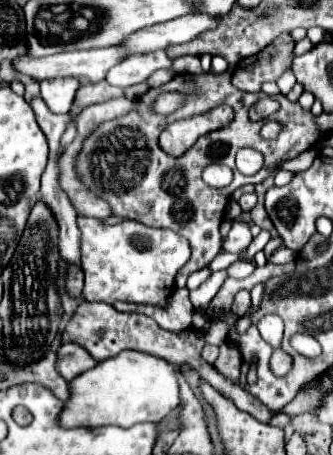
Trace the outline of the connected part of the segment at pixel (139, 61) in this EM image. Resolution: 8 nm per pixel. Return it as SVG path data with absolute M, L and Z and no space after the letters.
M155 51L147 55L131 55L127 61L115 65L115 69L111 69L105 79L117 87L131 87L137 83L145 83L149 75L157 69L171 71L171 59L165 55L165 51Z

